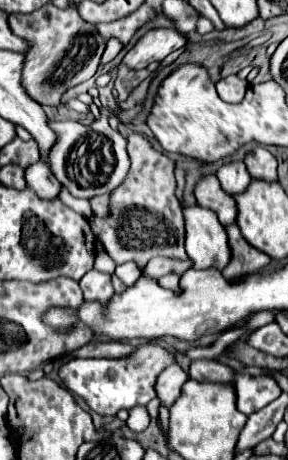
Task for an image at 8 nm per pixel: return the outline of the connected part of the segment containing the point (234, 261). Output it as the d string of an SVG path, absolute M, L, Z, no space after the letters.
M231 224L225 230L229 236L229 246L231 246L231 254L233 254L229 266L223 270L223 276L227 278L227 282L239 282L245 276L259 274L265 266L269 266L271 258L267 254L263 254L261 250L253 248L251 244L247 244L245 238L241 236L237 224Z

